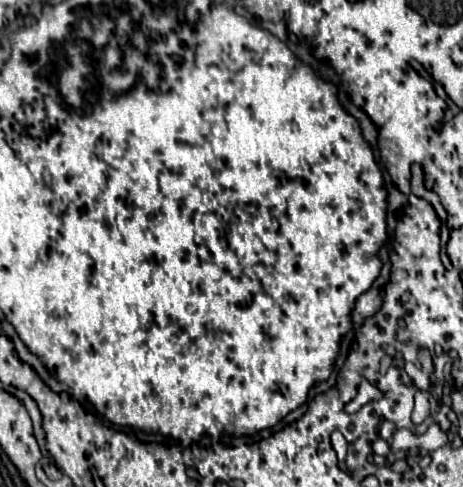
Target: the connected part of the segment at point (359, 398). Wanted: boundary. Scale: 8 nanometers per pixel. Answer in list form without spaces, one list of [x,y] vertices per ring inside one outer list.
[[[362,378],[358,386],[358,393],[356,397],[345,407],[349,407],[349,414],[352,414],[358,411],[364,404],[372,401],[373,399],[378,399],[381,396],[382,392],[377,387]]]

